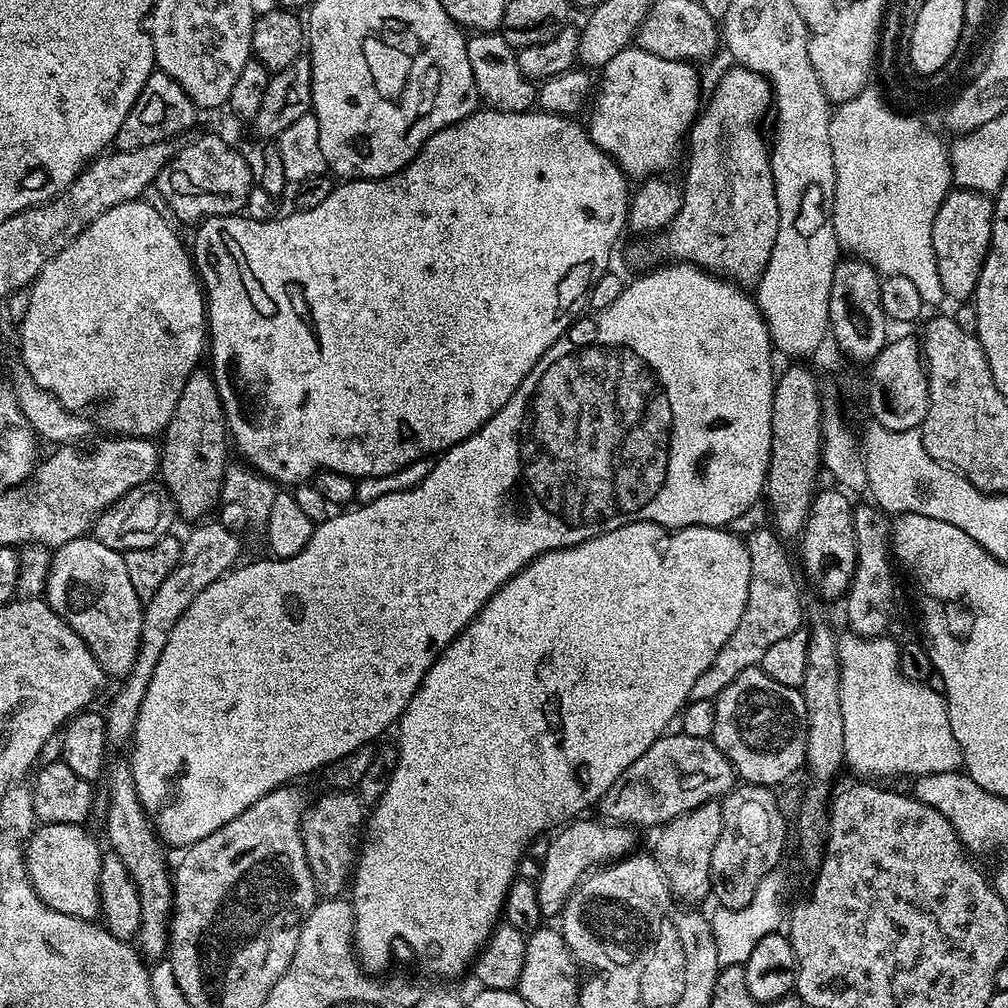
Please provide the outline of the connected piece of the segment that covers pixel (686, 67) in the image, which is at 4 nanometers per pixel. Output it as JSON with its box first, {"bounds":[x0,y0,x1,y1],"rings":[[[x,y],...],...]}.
{"bounds":[586,46,702,178],"rings":[[[637,46],[624,48],[602,68],[592,117],[586,120],[588,137],[620,165],[625,176],[647,178],[671,166],[680,139],[685,139],[702,108],[700,76],[692,68],[687,60],[670,61]]]}

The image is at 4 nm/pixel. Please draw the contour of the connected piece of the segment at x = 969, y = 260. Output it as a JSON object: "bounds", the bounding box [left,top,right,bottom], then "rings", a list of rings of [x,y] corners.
{"bounds":[932,190,993,302],"rings":[[[963,190],[949,191],[942,206],[938,206],[932,235],[934,258],[938,262],[938,278],[942,278],[942,290],[949,301],[968,302],[975,297],[978,278],[992,241],[993,207],[993,201],[985,193]]]}

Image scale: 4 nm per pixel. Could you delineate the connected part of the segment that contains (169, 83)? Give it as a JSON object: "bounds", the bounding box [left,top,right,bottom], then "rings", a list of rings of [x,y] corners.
{"bounds":[115,70,198,152],"rings":[[[154,70],[150,78],[146,78],[146,86],[142,86],[134,106],[130,106],[130,114],[126,114],[126,122],[122,122],[116,135],[115,147],[122,152],[133,152],[142,146],[171,140],[174,136],[187,133],[189,131],[187,128],[195,122],[196,115],[198,109],[186,94],[186,90],[182,90],[182,86],[174,82],[174,78]]]}

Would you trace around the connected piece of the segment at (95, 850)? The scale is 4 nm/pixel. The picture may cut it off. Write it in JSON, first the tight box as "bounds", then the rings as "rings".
{"bounds":[25,824,103,921],"rings":[[[40,824],[25,843],[25,868],[32,888],[48,908],[95,921],[100,916],[100,882],[103,849],[79,824]]]}

